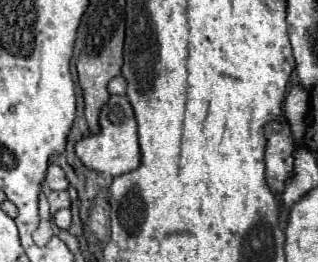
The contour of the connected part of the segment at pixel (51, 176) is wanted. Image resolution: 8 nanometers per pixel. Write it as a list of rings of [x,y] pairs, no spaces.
[[[56,164],[48,166],[48,172],[46,172],[46,178],[44,178],[44,184],[46,184],[50,190],[66,190],[66,188],[68,188],[68,180],[66,180],[62,168],[56,166]]]

